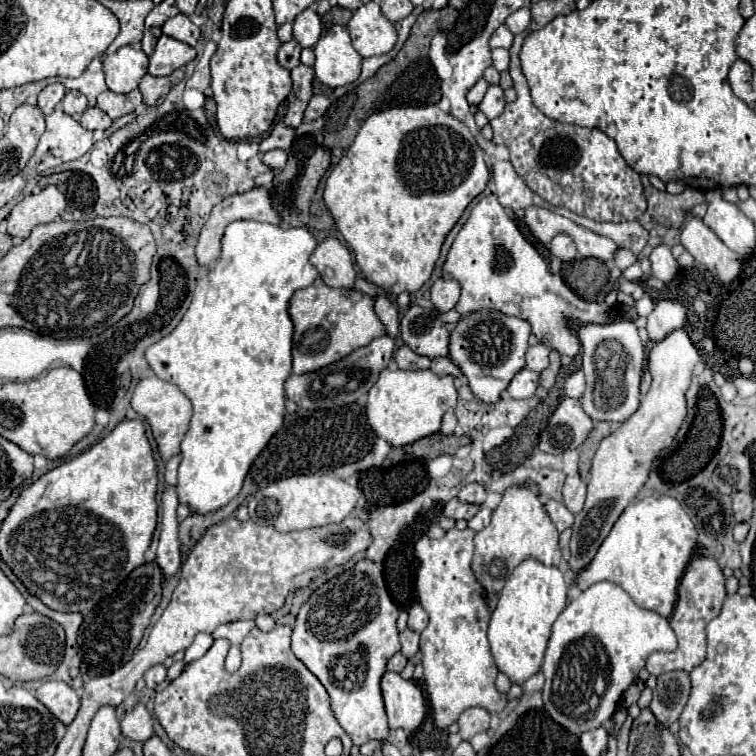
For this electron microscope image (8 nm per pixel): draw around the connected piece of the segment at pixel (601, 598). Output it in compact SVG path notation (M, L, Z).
M601 581L585 589L577 599L569 601L569 605L561 611L557 621L553 623L553 633L549 639L549 647L543 659L543 709L551 715L555 723L559 723L565 731L581 735L585 731L593 731L605 725L617 711L619 699L623 691L637 679L639 671L645 667L645 661L655 651L675 651L677 639L669 625L669 621L653 611L641 609L633 603L629 593L625 593L619 585L611 581Z

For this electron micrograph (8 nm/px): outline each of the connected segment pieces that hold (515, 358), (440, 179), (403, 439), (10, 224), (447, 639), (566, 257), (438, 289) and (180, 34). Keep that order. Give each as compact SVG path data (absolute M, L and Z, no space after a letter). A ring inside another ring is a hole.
M477 311L467 317L461 317L455 329L451 331L449 339L449 357L451 361L463 371L463 375L469 381L469 387L473 395L483 403L497 403L501 399L501 393L509 387L515 373L519 373L525 367L525 351L527 351L527 339L531 333L531 325L525 319L509 317L501 311Z
M437 105L393 107L373 113L361 125L353 145L329 173L323 199L343 239L351 245L365 279L379 285L389 295L399 295L403 291L413 293L427 283L439 259L445 235L457 223L465 207L485 189L487 181L489 169L483 161L483 151L465 123L441 111Z
M383 369L377 383L369 389L367 397L367 423L377 437L385 439L391 447L415 443L421 437L433 435L441 427L441 417L457 403L453 377L437 377L433 371L403 371Z
M49 185L41 193L29 195L13 207L11 215L7 217L7 233L11 237L25 239L33 227L61 217L65 205L65 195L55 185Z
M467 527L465 531L447 531L443 539L429 539L423 535L415 543L415 555L419 559L415 587L419 603L429 615L429 625L421 631L419 649L431 717L439 729L447 729L469 707L483 707L491 715L497 715L507 705L507 697L495 689L499 671L487 641L491 609L485 601L483 587L471 571L473 537L475 531Z
M557 235L557 237L551 241L549 251L551 251L553 257L559 257L561 261L573 261L575 255L577 255L577 249L575 249L573 239L571 239L569 235Z
M437 279L431 287L431 303L441 313L447 313L449 309L453 309L455 303L459 301L459 295L461 295L461 285L457 285L457 281Z
M177 13L175 17L171 17L171 19L161 27L161 31L163 31L165 35L177 39L177 41L183 41L183 43L191 45L191 47L197 45L199 35L201 35L201 33L199 33L199 27L195 27L195 25L191 23L191 19L189 19L187 15L183 15L183 13Z

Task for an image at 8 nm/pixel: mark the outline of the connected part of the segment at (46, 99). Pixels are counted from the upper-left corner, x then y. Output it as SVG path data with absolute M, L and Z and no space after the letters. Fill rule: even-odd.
M51 83L47 85L39 97L37 97L37 107L43 111L43 113L51 113L63 99L65 95L65 87L61 83Z

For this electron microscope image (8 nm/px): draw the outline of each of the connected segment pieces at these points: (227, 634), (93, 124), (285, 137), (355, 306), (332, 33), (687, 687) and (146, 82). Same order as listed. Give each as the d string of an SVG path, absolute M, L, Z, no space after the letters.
M233 621L233 623L219 625L213 631L213 637L215 639L225 637L225 639L231 641L231 645L239 645L251 633L251 629L255 629L255 621Z
M89 107L79 117L79 123L89 131L93 131L93 129L109 129L111 127L111 117L105 111L101 111L99 107Z
M275 123L269 131L269 135L261 141L259 149L261 153L267 153L271 149L289 149L295 139L295 129L285 129L285 125Z
M321 279L305 289L299 289L289 305L289 315L295 325L293 373L317 371L385 335L385 327L373 307L375 299L371 295L357 289L333 289Z
M333 25L313 47L315 77L323 85L335 89L353 83L361 73L361 55L353 49L349 31Z
M669 671L657 677L657 687L653 689L651 711L663 723L671 725L679 719L691 691L691 679L687 671Z
M183 69L173 71L167 77L153 77L153 75L145 75L139 83L139 91L143 95L143 103L147 105L161 105L161 101L165 101L167 93L183 79Z

